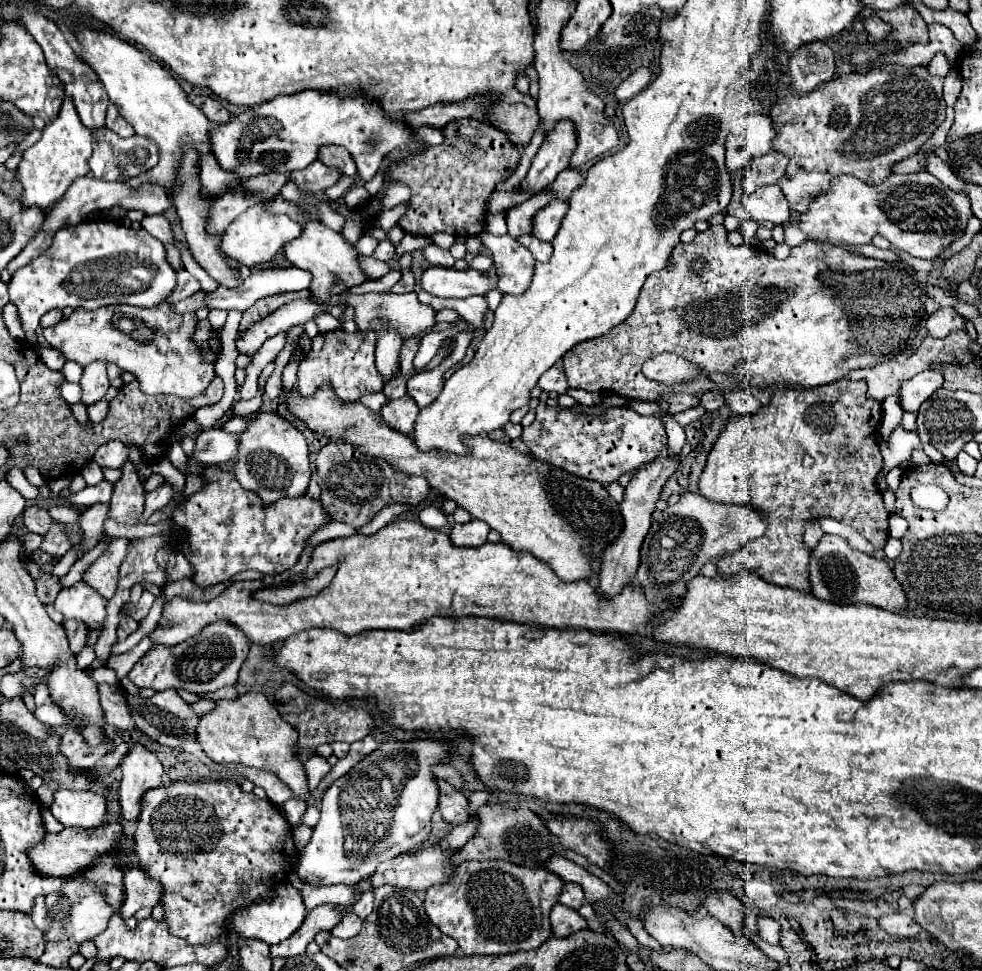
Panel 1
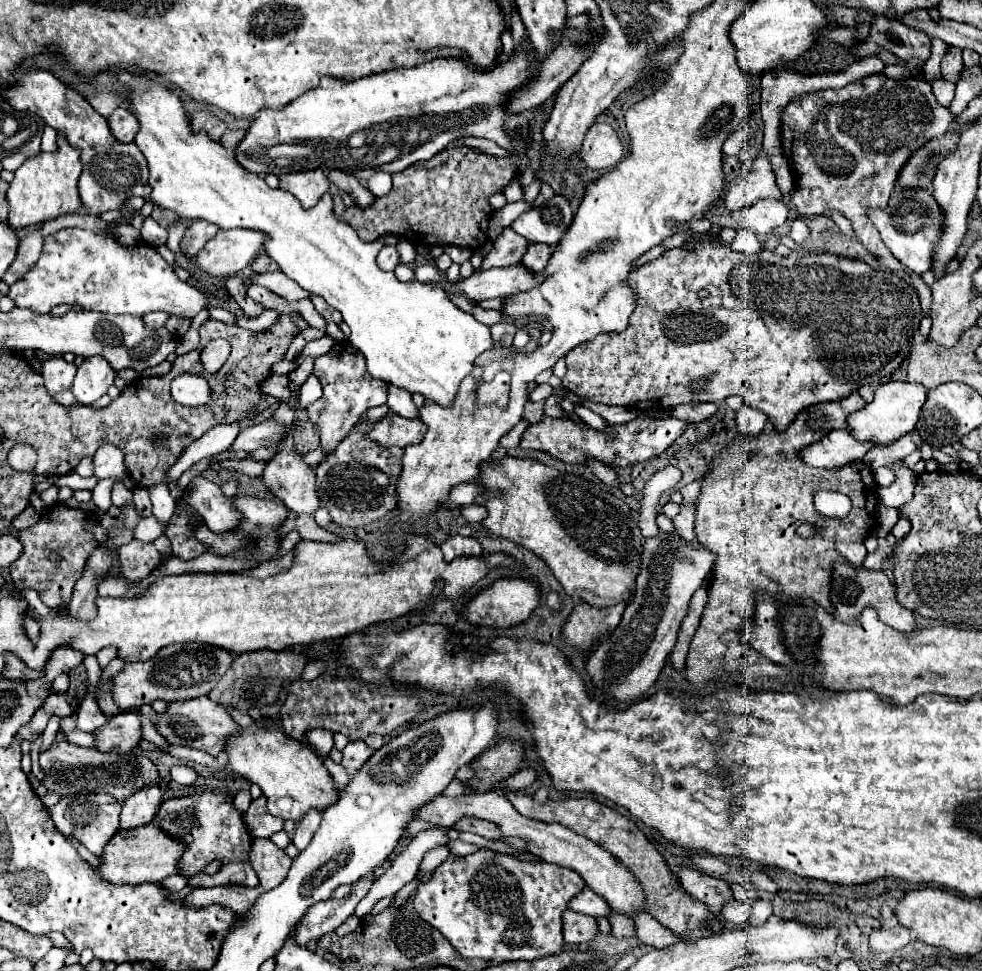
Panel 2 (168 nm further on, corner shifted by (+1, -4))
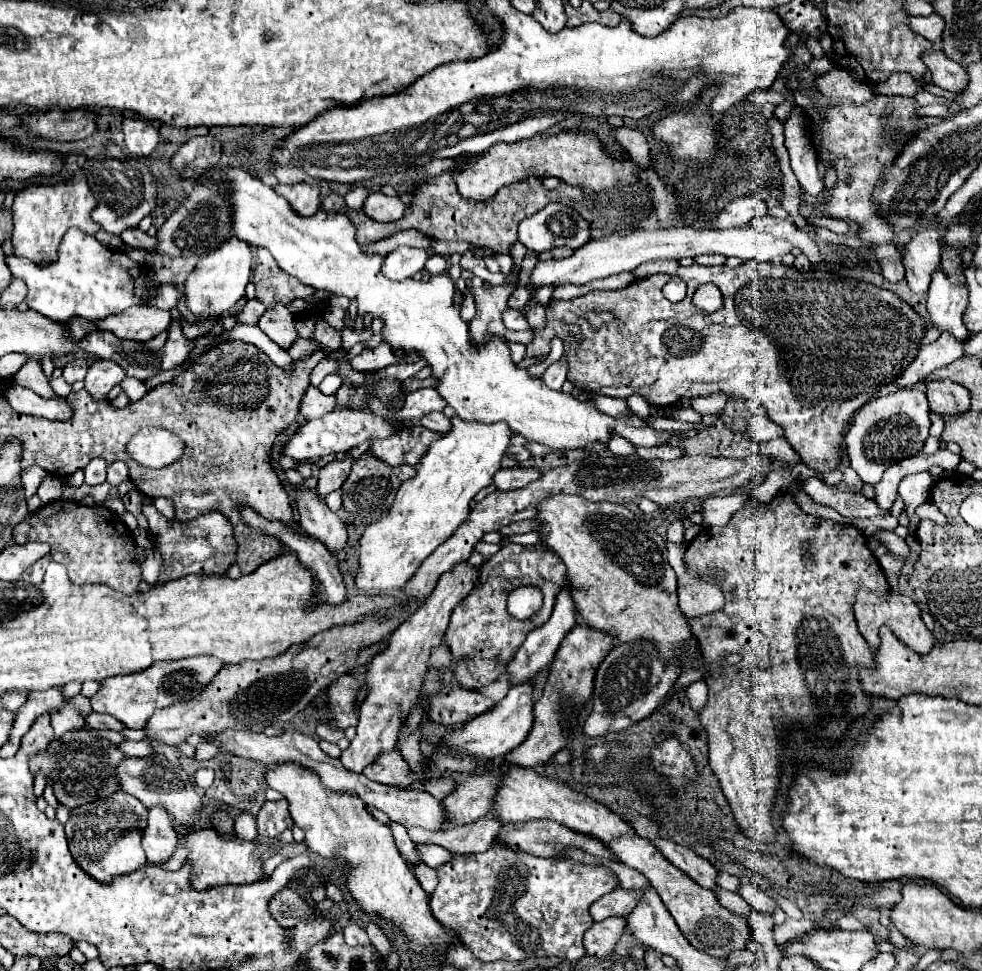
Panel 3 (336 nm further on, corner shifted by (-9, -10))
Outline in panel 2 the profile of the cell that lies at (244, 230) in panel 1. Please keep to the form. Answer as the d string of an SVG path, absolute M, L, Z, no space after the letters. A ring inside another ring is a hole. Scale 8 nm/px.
M219 230L197 254L195 264L209 276L235 276L265 250L265 234L257 230Z

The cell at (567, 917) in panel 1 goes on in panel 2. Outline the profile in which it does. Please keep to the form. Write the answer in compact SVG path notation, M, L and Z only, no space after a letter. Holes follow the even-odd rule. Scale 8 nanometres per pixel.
M565 910L563 912L563 938L567 944L591 942L597 934L597 922L593 916Z

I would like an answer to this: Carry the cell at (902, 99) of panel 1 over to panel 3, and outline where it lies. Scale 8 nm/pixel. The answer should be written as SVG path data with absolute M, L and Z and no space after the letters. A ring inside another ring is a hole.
M875 96L865 104L843 102L827 108L817 108L823 116L823 124L819 126L819 132L815 132L815 138L821 144L823 164L835 164L837 170L837 182L821 204L821 210L825 216L847 220L851 226L857 228L859 238L875 242L877 248L873 250L873 256L879 262L885 280L889 280L891 284L899 284L905 278L905 268L901 264L901 254L897 246L889 242L889 238L893 236L893 228L883 222L883 218L875 212L877 208L873 206L871 198L883 168L897 158L901 148L919 128L927 126L923 118L915 116L915 108L919 106L913 98Z

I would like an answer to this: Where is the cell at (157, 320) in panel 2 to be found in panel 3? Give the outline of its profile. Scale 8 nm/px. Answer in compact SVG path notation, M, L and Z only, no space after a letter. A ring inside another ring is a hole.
M133 306L123 314L95 322L101 330L111 330L119 338L149 340L169 328L171 314L167 310L151 310L149 306Z

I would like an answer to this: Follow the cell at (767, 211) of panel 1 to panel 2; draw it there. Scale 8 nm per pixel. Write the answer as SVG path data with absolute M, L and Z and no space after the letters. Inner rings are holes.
M757 200L749 208L739 212L741 226L753 230L759 236L769 234L773 228L787 222L787 204L783 200Z

